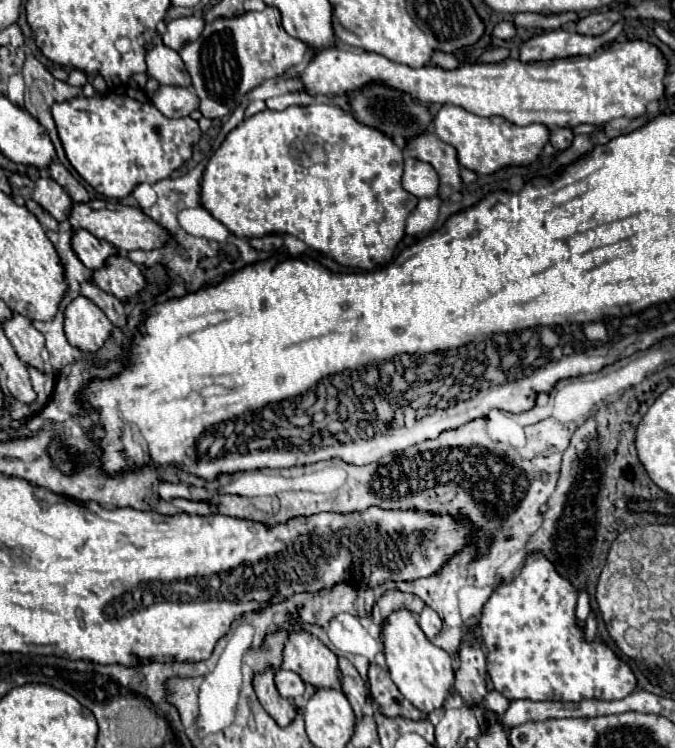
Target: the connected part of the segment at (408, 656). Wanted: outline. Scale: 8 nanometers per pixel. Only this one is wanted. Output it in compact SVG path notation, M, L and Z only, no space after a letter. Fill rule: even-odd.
M405 609L391 613L387 625L383 627L383 647L391 679L405 695L405 699L409 699L423 715L431 715L433 711L441 709L451 697L455 685L453 659L423 635L413 613Z

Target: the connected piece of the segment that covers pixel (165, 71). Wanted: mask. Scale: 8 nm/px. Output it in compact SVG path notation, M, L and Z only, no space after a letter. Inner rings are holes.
M155 45L145 59L147 59L147 71L133 74L129 80L131 87L144 88L149 78L157 79L161 85L191 87L189 73L185 71L185 65L181 63L177 51L169 49L167 45Z

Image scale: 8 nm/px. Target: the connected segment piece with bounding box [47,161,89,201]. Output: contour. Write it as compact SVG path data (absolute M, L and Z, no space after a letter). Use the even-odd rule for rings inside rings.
M53 161L47 171L49 171L49 175L67 191L67 195L69 195L73 201L89 201L89 193L85 191L85 187L83 187L59 161Z

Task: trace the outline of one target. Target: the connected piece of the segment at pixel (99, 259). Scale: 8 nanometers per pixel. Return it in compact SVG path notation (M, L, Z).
M77 229L71 233L71 247L87 269L101 267L101 263L105 263L105 255L113 255L113 251L117 251L113 245L97 239L85 229Z

